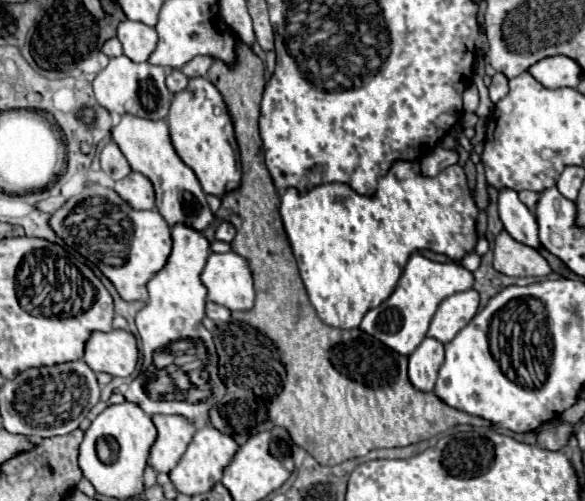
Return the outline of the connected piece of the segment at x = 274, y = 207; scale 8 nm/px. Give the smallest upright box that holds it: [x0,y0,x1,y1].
[208,41,490,465]

